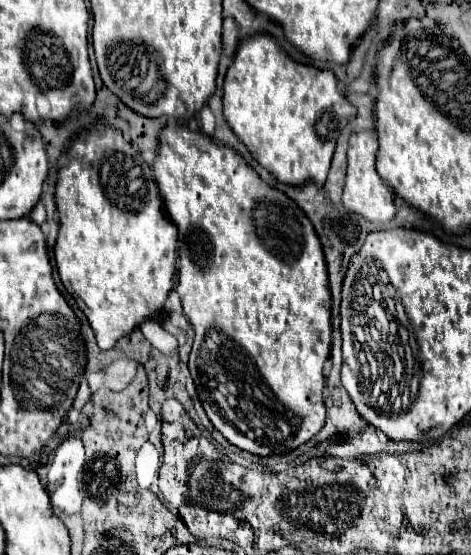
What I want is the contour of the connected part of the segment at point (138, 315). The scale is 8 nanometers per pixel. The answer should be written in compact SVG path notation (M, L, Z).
M95 124L91 132L87 132L85 136L79 136L73 146L69 148L69 162L65 166L59 168L59 178L57 178L57 190L55 190L55 202L57 202L57 210L59 210L59 234L57 234L57 242L55 242L55 262L57 262L57 272L59 278L63 282L63 286L67 288L67 292L73 292L77 298L81 298L85 302L85 306L89 308L89 312L85 312L97 344L101 350L109 350L117 344L119 338L131 334L135 328L139 328L145 320L153 318L165 304L171 288L173 288L173 276L175 276L175 260L177 260L177 226L171 222L171 218L165 214L161 196L157 194L157 184L155 184L155 176L153 170L147 166L147 162L141 158L141 154L137 150L133 150L133 146L129 142L123 142L123 136L117 130L111 128L103 128L101 124Z

